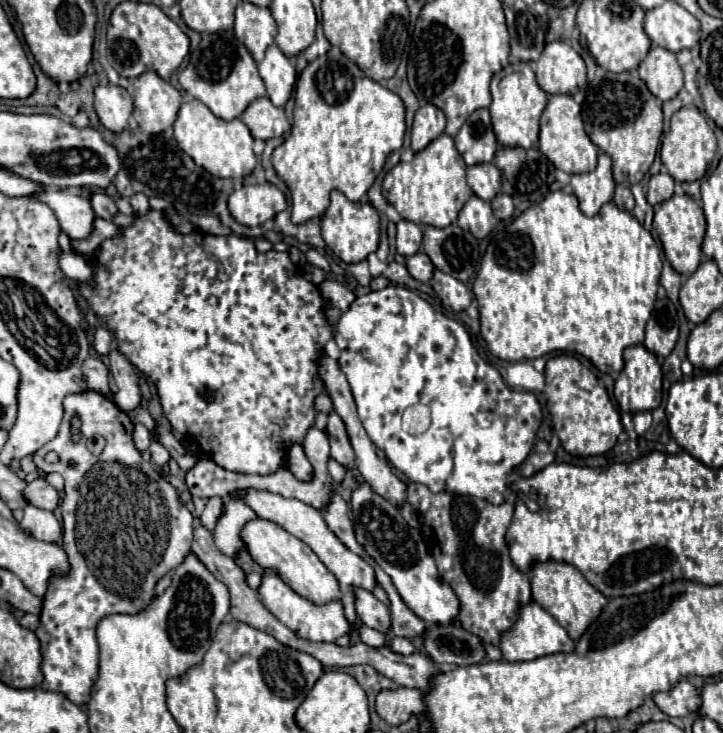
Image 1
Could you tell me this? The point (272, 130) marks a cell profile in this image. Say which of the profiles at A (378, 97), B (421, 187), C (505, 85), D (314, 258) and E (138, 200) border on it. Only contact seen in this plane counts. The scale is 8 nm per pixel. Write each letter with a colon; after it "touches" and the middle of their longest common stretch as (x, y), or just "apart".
A: touches (290, 129)
B: apart
C: apart
D: apart
E: apart

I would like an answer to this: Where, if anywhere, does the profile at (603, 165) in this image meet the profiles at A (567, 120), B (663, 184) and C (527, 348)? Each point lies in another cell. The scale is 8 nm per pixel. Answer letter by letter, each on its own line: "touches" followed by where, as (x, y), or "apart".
A: touches (590, 170)
B: apart
C: touches (581, 209)

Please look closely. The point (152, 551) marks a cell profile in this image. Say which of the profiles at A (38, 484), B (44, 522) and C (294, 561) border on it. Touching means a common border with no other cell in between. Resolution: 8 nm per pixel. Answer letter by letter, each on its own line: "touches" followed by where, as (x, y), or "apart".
A: touches (59, 501)
B: touches (62, 528)
C: apart

